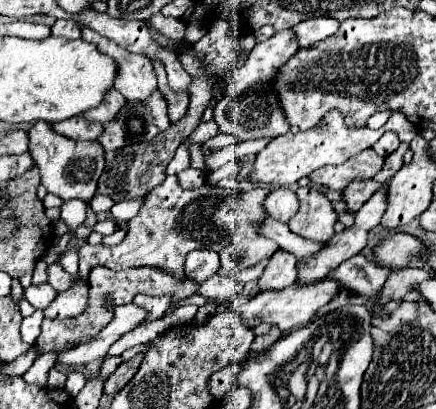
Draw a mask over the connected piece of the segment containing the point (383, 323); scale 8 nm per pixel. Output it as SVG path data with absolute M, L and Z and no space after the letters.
M402 302L402 306L398 310L394 310L386 320L372 318L372 324L382 330L394 332L396 328L400 328L400 324L408 324L408 320L416 320L416 316L418 316L418 304L416 302Z

